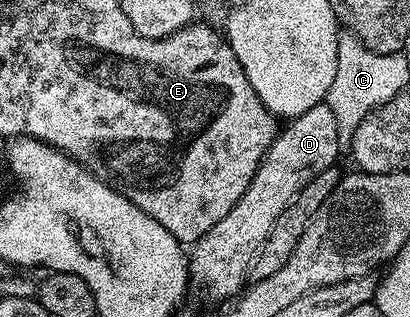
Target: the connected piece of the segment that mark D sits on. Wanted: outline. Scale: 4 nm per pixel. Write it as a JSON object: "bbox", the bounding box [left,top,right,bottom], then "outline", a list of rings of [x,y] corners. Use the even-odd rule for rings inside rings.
{"bbox":[189,103,342,300],"outline":[[[328,103],[311,106],[307,114],[299,114],[286,124],[289,125],[286,128],[284,125],[271,142],[269,153],[261,160],[255,178],[231,214],[227,214],[223,222],[215,222],[215,226],[211,226],[211,230],[207,230],[207,234],[192,245],[189,256],[192,283],[205,288],[206,294],[213,300],[236,297],[246,287],[257,252],[267,242],[271,226],[275,226],[279,214],[291,206],[299,190],[303,190],[315,174],[323,174],[323,170],[338,163],[337,152],[342,151],[339,126],[335,124],[335,114],[331,114]]]}

